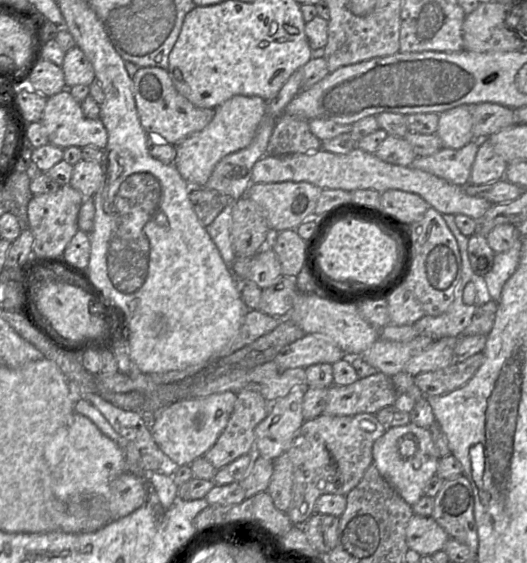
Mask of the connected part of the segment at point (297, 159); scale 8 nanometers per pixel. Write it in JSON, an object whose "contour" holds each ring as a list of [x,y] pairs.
{"contour":[[[358,147],[347,154],[335,154],[319,149],[305,154],[264,155],[252,168],[251,184],[289,181],[308,182],[320,189],[342,189],[348,192],[362,189],[376,190],[379,193],[392,189],[400,190],[420,196],[429,207],[442,215],[462,214],[475,221],[479,220],[492,205],[483,198],[468,195],[464,187],[410,166],[385,162],[375,154],[365,152]]]}

